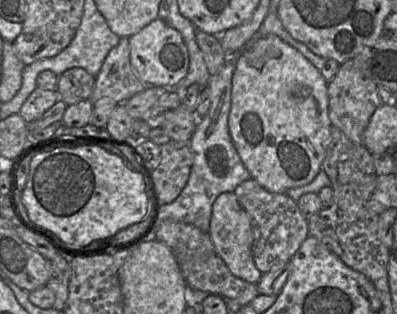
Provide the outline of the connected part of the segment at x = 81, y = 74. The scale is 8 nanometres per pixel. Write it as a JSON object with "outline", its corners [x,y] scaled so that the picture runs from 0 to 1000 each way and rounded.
{"outline":[[[189,213],[146,239],[149,312],[169,334],[224,315],[239,264],[239,242],[214,220]]]}

